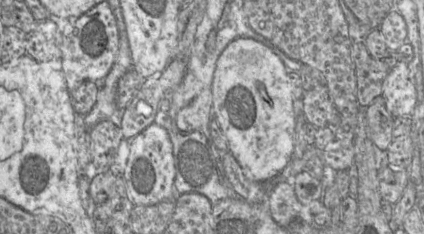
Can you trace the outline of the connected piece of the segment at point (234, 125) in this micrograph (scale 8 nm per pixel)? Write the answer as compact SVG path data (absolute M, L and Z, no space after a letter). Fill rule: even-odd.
M247 37L232 40L219 55L212 81L213 118L224 134L229 152L239 163L244 175L258 183L270 182L293 158L295 112L292 87L287 67L281 59L263 43ZM262 83L270 101L260 94L257 84Z

